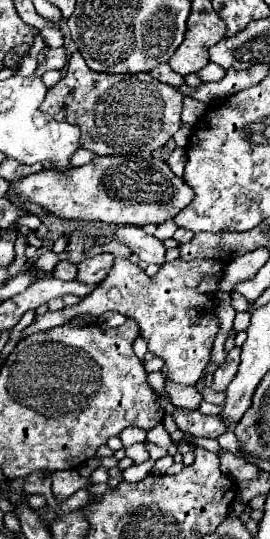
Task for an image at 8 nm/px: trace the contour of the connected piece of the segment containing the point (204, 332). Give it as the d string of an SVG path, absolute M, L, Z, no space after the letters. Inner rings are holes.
M117 258L107 280L103 280L91 296L85 296L75 306L67 306L59 312L47 312L35 318L35 322L21 332L21 338L31 336L35 332L51 330L53 326L65 324L69 322L69 318L75 318L81 314L91 314L99 318L107 310L119 312L139 324L141 336L147 342L149 352L155 352L155 356L159 356L165 362L161 368L161 374L165 376L165 380L177 382L177 384L197 384L197 380L205 370L205 356L211 354L211 346L219 330L219 322L215 314L215 298L199 296L195 288L199 286L199 280L207 276L207 272L221 272L221 270L223 270L223 264L217 260L185 262L177 258L173 262L163 264L161 270L149 278L131 260Z

